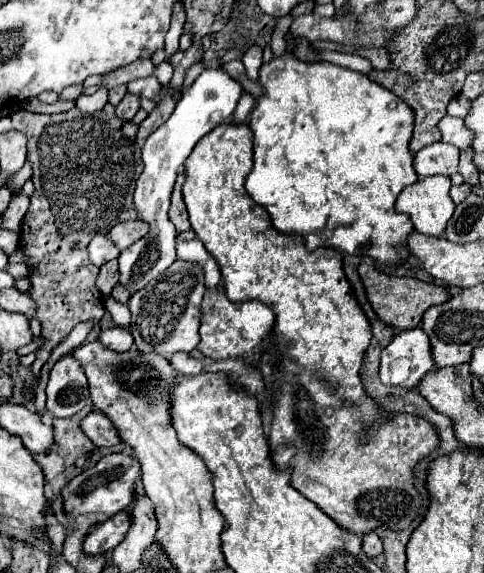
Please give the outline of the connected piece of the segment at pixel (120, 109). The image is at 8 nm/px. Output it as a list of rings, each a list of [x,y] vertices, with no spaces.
[[[125,94],[125,98],[121,100],[121,104],[115,106],[115,112],[117,112],[117,116],[121,116],[121,120],[131,120],[137,114],[139,108],[141,108],[139,106],[139,96]]]

